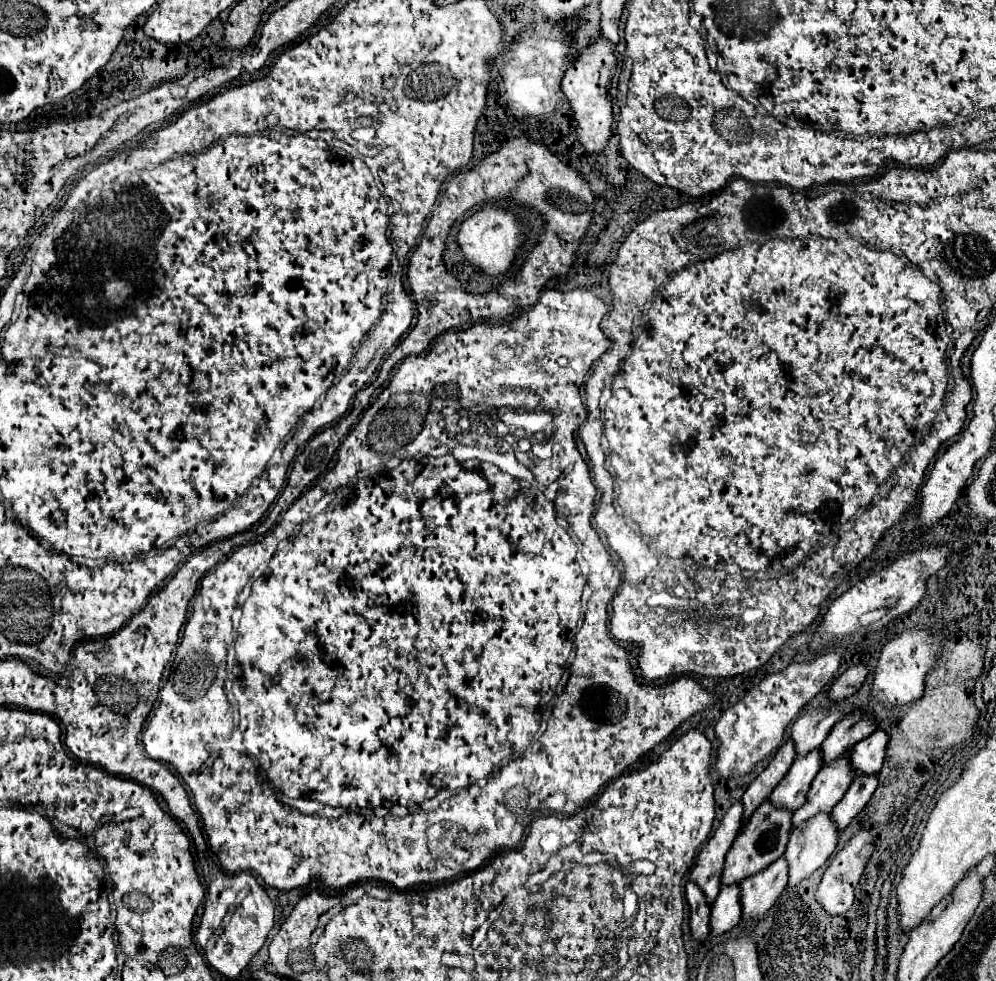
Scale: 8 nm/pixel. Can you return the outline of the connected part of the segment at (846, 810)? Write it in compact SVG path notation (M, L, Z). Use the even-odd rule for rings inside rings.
M856 776L854 778L854 782L850 784L844 798L832 810L832 818L834 818L840 832L866 806L866 802L874 794L876 786L878 786L878 776Z

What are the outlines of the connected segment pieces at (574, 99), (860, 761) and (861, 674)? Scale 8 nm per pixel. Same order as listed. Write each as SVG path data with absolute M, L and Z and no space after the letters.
M598 34L572 62L572 66L566 70L564 80L562 80L562 90L566 98L570 100L574 118L578 122L578 140L588 152L598 152L606 146L610 138L610 126L614 122L612 118L612 102L610 102L610 78L612 70L616 68L616 44L610 40L604 40L604 36Z
M884 730L874 732L852 748L850 760L856 774L876 774L882 768L888 746L888 734Z
M854 666L854 668L848 668L830 688L828 696L830 700L842 700L842 698L848 698L852 694L856 694L862 684L866 682L866 678L870 676L870 670L866 666Z

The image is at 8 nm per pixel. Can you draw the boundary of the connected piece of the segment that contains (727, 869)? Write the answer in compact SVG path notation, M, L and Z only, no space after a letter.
M766 800L750 816L748 824L742 828L742 832L734 840L732 848L728 850L726 866L724 866L724 874L722 874L722 884L740 882L740 880L760 872L762 868L766 868L768 864L778 860L780 856L784 856L784 848L790 840L790 832L792 832L792 812L788 812L788 808L772 808L772 804L768 804L768 800Z

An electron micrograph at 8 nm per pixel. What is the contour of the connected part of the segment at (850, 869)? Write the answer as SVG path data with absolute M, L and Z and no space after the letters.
M860 830L856 832L850 842L834 856L834 860L830 862L830 866L826 868L824 872L824 878L818 886L818 892L816 892L816 898L818 902L824 906L824 910L832 916L836 914L842 914L846 912L850 906L852 906L852 898L854 898L854 888L858 886L862 874L864 874L864 868L872 856L872 852L876 850L876 844L874 844L874 838L868 830Z

